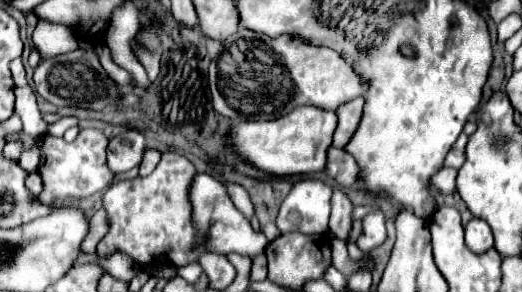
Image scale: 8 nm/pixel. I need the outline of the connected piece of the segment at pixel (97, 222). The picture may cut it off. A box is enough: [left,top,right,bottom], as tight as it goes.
[83,208,109,252]

